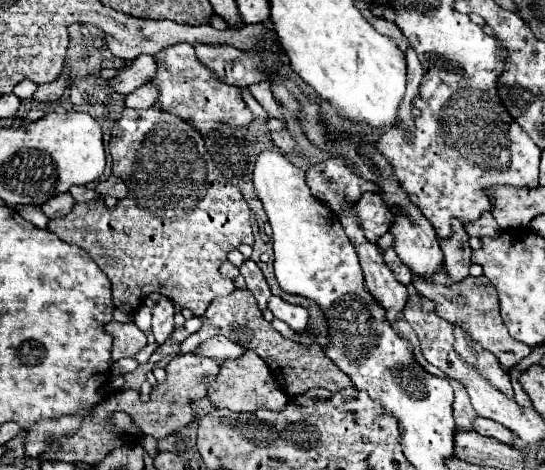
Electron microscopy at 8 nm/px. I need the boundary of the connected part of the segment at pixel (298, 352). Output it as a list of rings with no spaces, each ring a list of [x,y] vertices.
[[[235,288],[234,292],[230,292],[228,296],[218,296],[210,302],[208,310],[202,316],[202,328],[196,334],[190,334],[182,344],[180,344],[180,354],[186,354],[190,350],[196,350],[196,346],[212,336],[226,336],[228,340],[236,342],[238,346],[242,346],[244,350],[252,350],[256,352],[272,370],[276,382],[280,384],[280,388],[292,398],[296,394],[302,394],[310,388],[326,388],[326,390],[340,390],[344,386],[352,386],[350,378],[346,378],[346,374],[342,374],[342,370],[338,370],[338,366],[334,366],[334,362],[330,362],[330,358],[326,358],[322,346],[316,342],[316,334],[312,334],[308,328],[304,330],[304,334],[312,336],[312,344],[300,344],[294,342],[290,338],[284,338],[280,332],[276,332],[272,328],[272,324],[268,324],[260,312],[260,308],[256,306],[254,296],[250,294],[250,290],[246,288]]]

